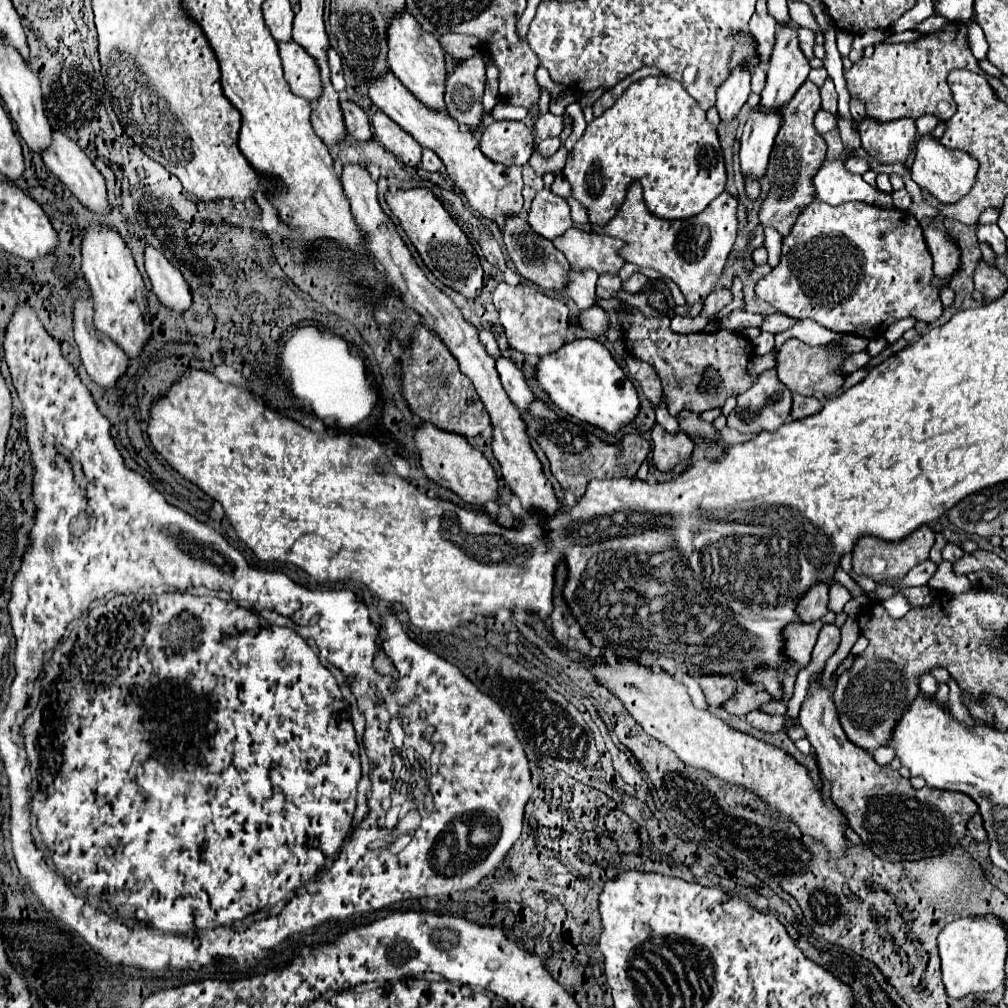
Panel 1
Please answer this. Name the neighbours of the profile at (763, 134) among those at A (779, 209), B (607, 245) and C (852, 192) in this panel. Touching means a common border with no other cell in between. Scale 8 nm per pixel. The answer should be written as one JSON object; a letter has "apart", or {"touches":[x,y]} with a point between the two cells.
{"A":{"touches":[773,144]},"B":"apart","C":"apart"}

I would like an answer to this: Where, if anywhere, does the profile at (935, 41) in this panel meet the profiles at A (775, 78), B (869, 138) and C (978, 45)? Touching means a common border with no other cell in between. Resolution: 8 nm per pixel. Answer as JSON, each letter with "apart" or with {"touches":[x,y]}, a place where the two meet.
{"A":"apart","B":{"touches":[889,120]},"C":{"touches":[968,44]}}

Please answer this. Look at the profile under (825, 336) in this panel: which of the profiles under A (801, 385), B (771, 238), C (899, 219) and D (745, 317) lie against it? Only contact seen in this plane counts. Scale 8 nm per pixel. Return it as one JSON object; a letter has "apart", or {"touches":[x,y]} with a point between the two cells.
{"A":{"touches":[804,342]},"B":"apart","C":{"touches":[822,325]},"D":"apart"}

